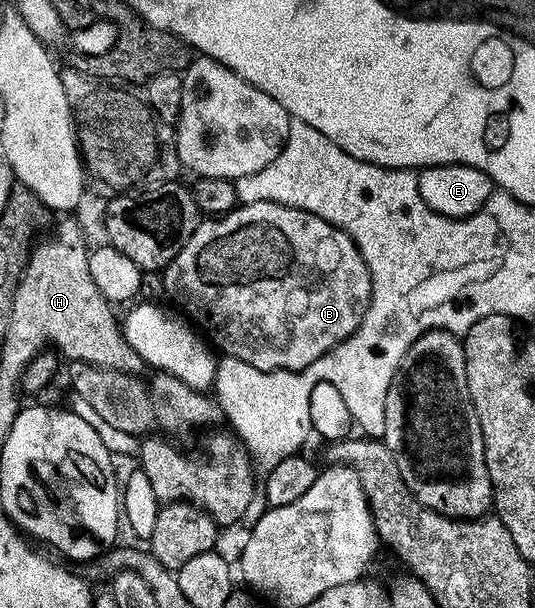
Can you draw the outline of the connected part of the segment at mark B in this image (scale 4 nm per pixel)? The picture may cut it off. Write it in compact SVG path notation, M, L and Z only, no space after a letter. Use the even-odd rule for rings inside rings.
M272 201L253 203L249 206L248 213L251 214L248 217L242 211L244 212L242 208L236 207L223 217L212 217L202 220L197 228L194 229L194 234L181 247L181 251L177 251L177 255L168 263L167 268L162 270L163 289L180 305L178 308L202 330L206 340L220 354L236 357L243 363L249 363L250 367L259 368L265 372L275 372L278 369L297 372L309 366L314 360L321 359L326 353L330 353L346 337L353 335L357 331L358 325L366 313L366 308L369 307L371 302L371 276L369 275L369 269L359 249L355 246L355 241L344 229L338 229L335 225L330 225L325 219L321 219L309 211L298 209L297 207L289 207L281 203L273 203Z

